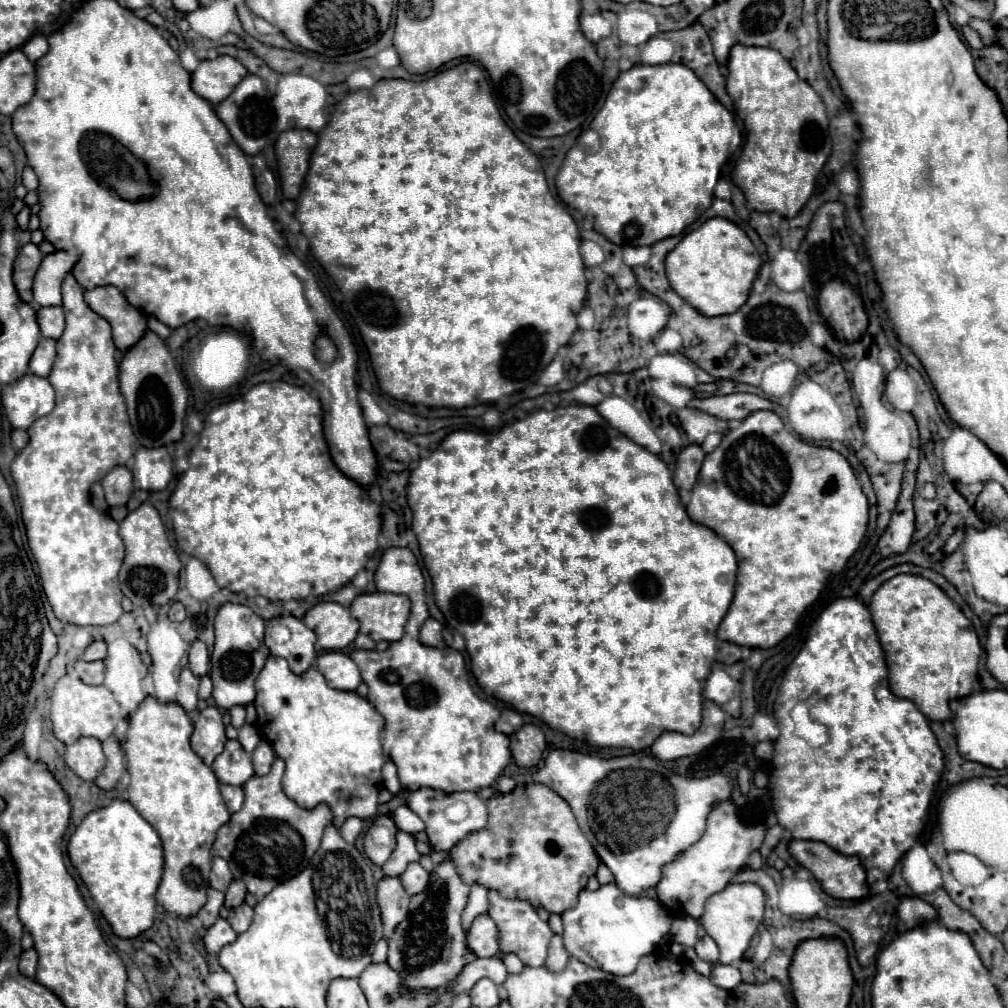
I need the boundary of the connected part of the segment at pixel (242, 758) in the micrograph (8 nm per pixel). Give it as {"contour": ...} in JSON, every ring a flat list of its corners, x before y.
{"contour":[[227,740,225,750,217,756,211,768,221,784,231,786,243,786,255,774,251,754,241,748,239,740]]}

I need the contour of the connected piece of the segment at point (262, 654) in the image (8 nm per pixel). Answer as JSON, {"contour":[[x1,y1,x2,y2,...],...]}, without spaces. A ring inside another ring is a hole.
{"contour":[[223,604,215,616,215,648,211,654,213,700,219,708,229,710,235,704,251,704,255,700,255,680,261,674,267,656,271,654,263,642,265,620,249,606]]}

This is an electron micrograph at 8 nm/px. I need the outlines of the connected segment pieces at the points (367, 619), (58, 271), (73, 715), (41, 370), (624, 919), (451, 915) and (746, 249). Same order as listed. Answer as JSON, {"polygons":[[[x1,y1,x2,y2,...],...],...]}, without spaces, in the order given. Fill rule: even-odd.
{"polygons":[[[373,592,373,594,359,594,353,604,351,604,351,616,359,620,361,628,359,632,365,636,371,636,375,642,387,640,395,642,403,636,405,622,409,618,409,598,399,596,399,594,389,594,389,592]],[[55,250,41,260,37,276,33,280,33,298,39,306,61,304,61,282,75,266,79,254,75,250]],[[73,674,59,678,59,682,55,684,55,690,51,696,51,722,53,722,53,734,63,744,69,746,81,736,93,736,97,740,107,740,115,732,121,720,123,720,121,708,105,686,83,684]],[[41,338,29,360,29,370,37,376,49,376,53,360,55,360,55,340]],[[605,884,599,890,583,890,575,908,561,914,563,918,563,944,567,952,583,964,601,968,615,976,631,974,641,956,659,948,663,936,669,934,671,916,651,898,625,896,615,884]],[[445,860,431,874,431,884,411,898,409,918,395,928,387,952,387,964,401,976,401,984,405,984,409,992,447,986,459,976,465,964,475,958,465,944,465,930,461,926,461,912,467,904,467,896,469,886,457,876,451,860]],[[711,218,667,254,665,268,673,290,703,316,733,314,749,298,761,258,747,234,725,218]]]}

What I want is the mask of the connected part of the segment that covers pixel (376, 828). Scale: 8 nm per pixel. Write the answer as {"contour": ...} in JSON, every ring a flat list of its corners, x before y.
{"contour":[[379,816,371,828,365,832,363,836,363,846,365,846,365,854,369,856,369,860,377,866,383,866,389,856,393,854,393,848,397,846,397,826,393,822,391,816]]}

